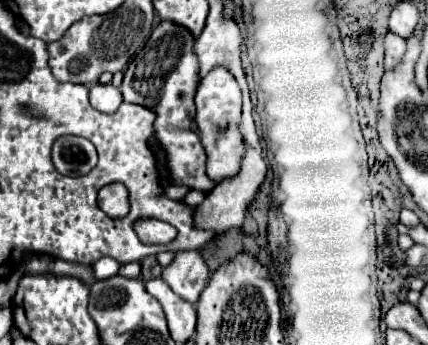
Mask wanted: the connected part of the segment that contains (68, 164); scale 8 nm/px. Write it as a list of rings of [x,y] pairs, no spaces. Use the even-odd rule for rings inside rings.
[[[62,135],[52,145],[52,161],[58,173],[80,177],[96,165],[96,149],[84,137]]]

